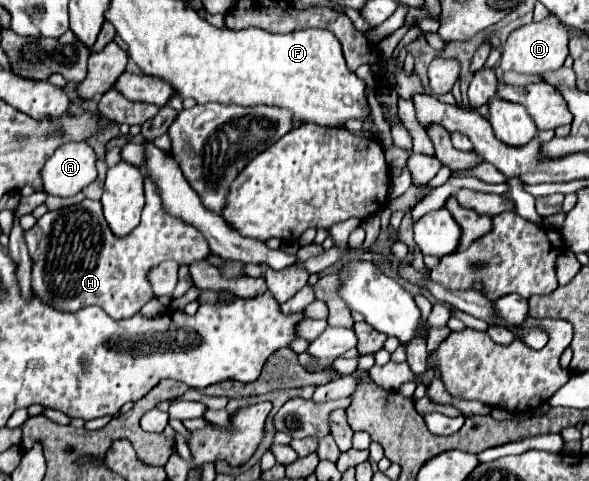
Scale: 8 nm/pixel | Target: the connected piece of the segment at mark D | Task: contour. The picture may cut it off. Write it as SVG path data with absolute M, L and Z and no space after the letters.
M549 17L545 21L539 23L529 23L523 25L519 29L515 29L507 43L503 45L503 55L499 61L499 67L503 71L517 71L517 73L545 73L545 71L555 71L563 65L565 57L569 55L567 49L567 41L569 41L569 33L567 29L559 23L557 17Z

